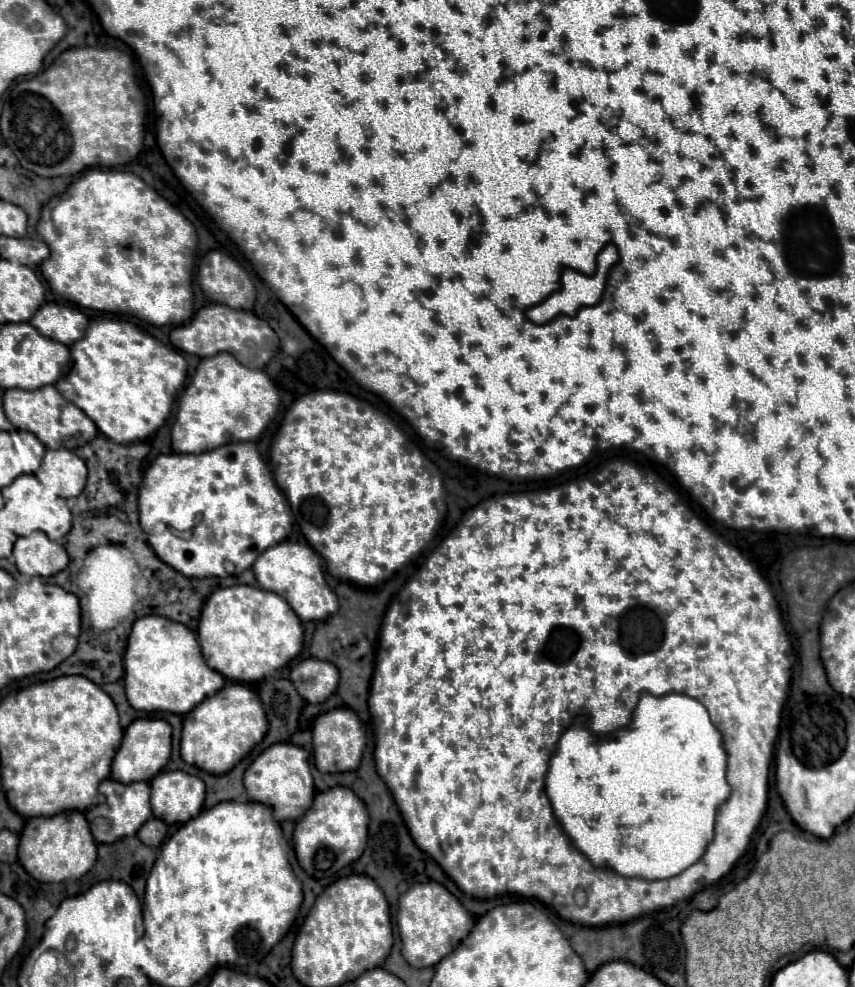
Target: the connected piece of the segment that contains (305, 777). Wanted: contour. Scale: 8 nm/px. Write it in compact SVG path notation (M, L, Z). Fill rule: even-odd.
M274 743L262 751L244 773L244 787L250 801L264 803L272 809L276 821L296 821L312 805L314 783L310 775L308 751L294 743Z

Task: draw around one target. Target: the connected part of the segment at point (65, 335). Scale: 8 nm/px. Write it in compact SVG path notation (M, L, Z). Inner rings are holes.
M44 303L30 323L46 337L58 339L60 343L74 343L84 335L88 317L74 305L68 303Z

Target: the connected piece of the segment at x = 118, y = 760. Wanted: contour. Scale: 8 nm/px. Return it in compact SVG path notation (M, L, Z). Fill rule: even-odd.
M134 719L122 737L120 747L116 749L114 761L112 761L112 779L118 779L120 783L132 783L138 779L150 781L170 759L170 725L164 719Z

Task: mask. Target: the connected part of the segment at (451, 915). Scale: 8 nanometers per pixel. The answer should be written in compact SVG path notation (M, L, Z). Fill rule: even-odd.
M428 881L428 883L416 883L410 887L400 899L398 899L398 915L396 915L400 939L402 939L402 957L416 969L432 967L442 959L442 955L448 955L454 951L454 947L470 933L470 927L474 925L474 917L460 905L460 901L440 883Z

